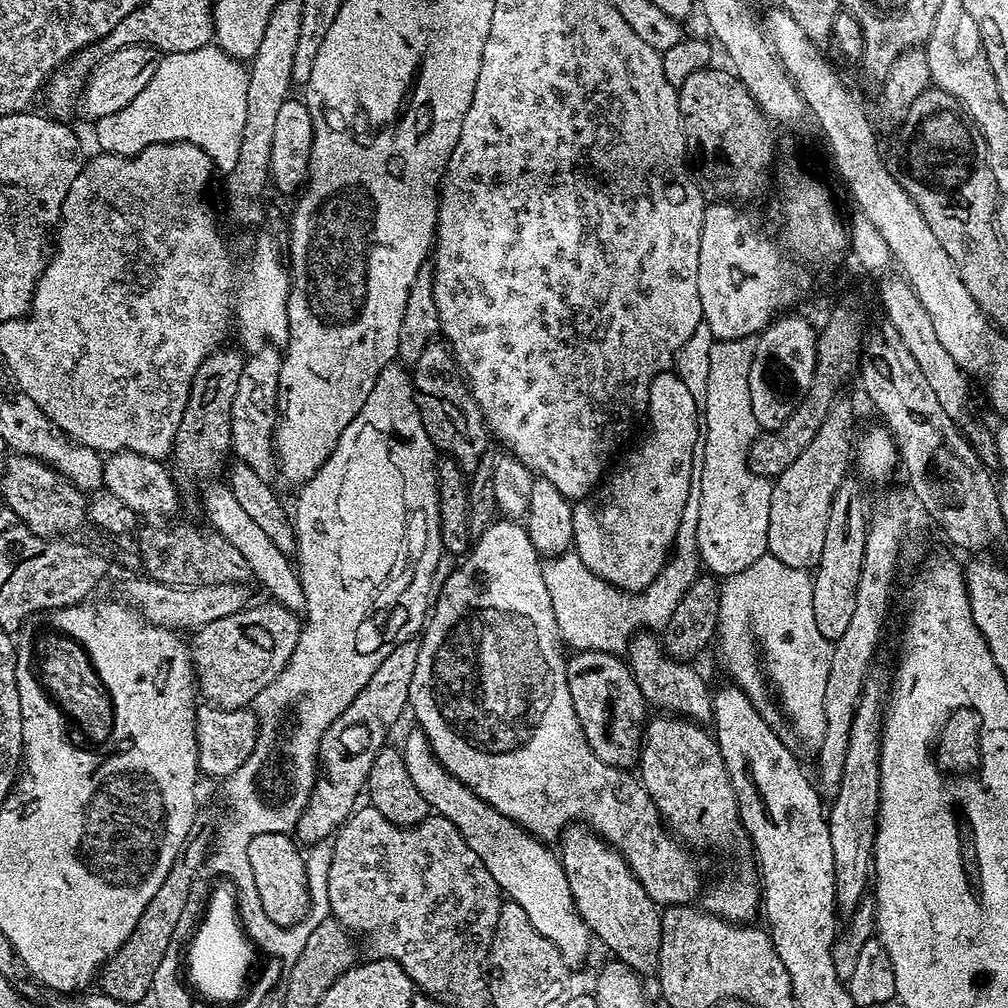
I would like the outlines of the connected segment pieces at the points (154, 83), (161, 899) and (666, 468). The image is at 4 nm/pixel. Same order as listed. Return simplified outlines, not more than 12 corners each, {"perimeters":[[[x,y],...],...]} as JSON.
{"perimeters":[[[216,45],[172,52],[101,151],[189,143],[227,176],[248,117],[248,71]],[[193,835],[128,940],[99,969],[103,995],[151,993],[210,840]],[[697,393],[648,395],[648,437],[573,507],[574,551],[651,589],[694,492]]]}

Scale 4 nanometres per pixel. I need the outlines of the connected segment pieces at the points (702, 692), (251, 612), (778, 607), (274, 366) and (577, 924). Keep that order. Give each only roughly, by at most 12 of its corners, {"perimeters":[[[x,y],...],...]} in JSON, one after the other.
{"perimeters":[[[654,635],[627,641],[626,663],[649,705],[712,715],[713,689]],[[279,602],[191,633],[205,701],[247,709],[302,631]],[[765,555],[719,585],[720,660],[756,684],[752,632],[792,728],[826,732],[833,641],[812,576]],[[281,351],[245,359],[232,447],[260,476],[278,468]],[[420,727],[402,743],[429,809],[570,966],[588,931],[559,855],[451,776]]]}

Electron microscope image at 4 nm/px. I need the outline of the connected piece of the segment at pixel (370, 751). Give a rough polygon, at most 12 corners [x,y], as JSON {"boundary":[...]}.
{"boundary":[[416,638],[396,643],[324,731],[319,776],[361,776],[409,707]]}

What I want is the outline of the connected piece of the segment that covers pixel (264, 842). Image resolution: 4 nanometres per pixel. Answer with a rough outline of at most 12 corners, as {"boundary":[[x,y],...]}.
{"boundary":[[282,832],[247,850],[264,912],[290,927],[310,904],[305,857]]}

